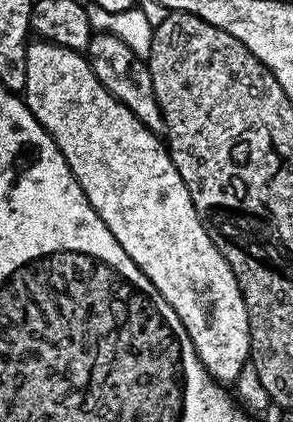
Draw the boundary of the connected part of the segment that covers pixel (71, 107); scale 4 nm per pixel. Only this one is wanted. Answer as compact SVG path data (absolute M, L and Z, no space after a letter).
M33 40L27 46L27 84L23 97L26 108L51 136L63 160L67 160L91 208L95 208L103 224L107 224L111 236L119 240L123 252L135 260L143 276L155 284L163 300L175 308L175 316L183 320L183 328L187 328L187 336L205 371L219 383L236 383L240 369L249 361L247 308L227 260L219 248L215 248L211 236L207 236L195 212L189 189L169 159L169 151L162 139L146 128L131 108L124 106L119 99L111 96L111 92L107 92L107 88L103 88L84 53L57 46L54 42Z

